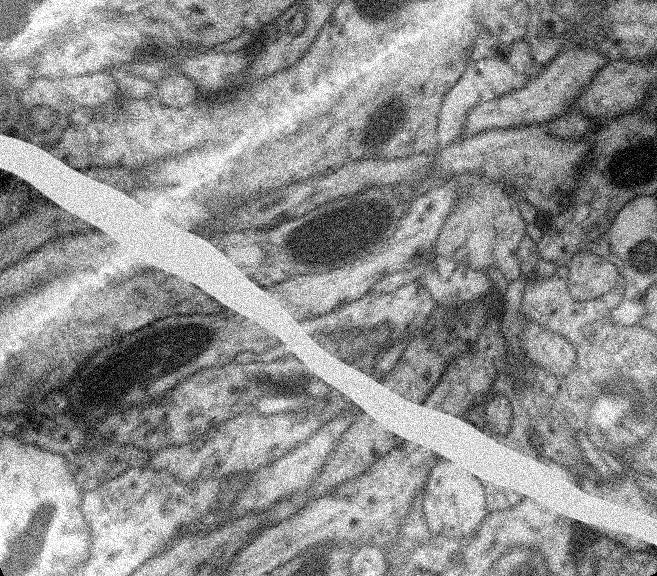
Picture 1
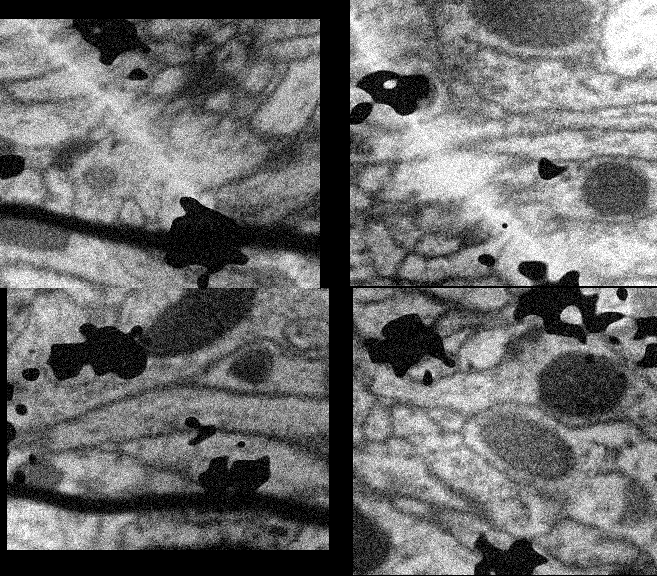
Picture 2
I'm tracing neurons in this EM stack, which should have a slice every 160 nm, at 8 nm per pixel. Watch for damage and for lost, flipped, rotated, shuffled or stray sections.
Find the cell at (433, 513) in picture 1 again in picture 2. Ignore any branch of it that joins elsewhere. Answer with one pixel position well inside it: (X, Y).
(290, 106)

